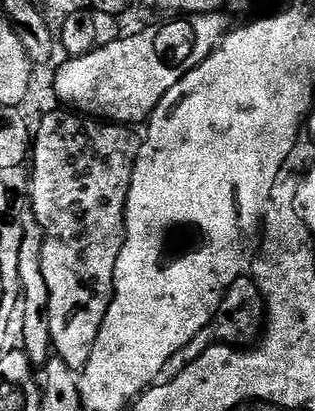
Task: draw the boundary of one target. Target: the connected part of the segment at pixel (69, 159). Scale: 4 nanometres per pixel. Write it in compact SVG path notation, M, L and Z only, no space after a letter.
M61 110L62 112L50 112L42 120L42 125L37 125L36 135L32 140L32 164L34 160L34 177L30 180L30 202L29 207L33 209L36 219L43 228L43 254L42 270L44 281L48 286L50 295L50 320L51 320L51 342L57 359L76 373L81 373L86 367L88 358L92 354L92 346L96 346L96 338L100 334L100 326L110 309L110 301L114 299L114 271L116 270L116 258L120 258L122 242L126 239L126 199L130 193L132 182L132 170L136 166L138 157L138 146L140 136L133 127L103 122L98 118L91 118L85 114L79 114L73 110Z

